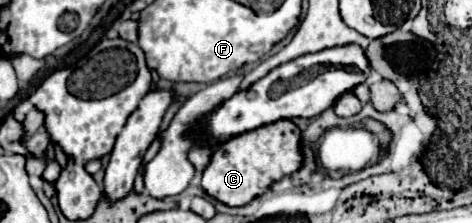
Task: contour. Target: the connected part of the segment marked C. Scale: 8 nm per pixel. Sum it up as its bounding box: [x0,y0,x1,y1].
[202,120,302,206]

